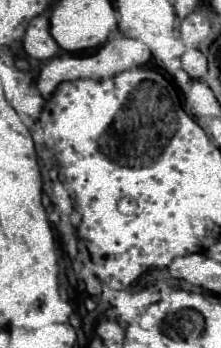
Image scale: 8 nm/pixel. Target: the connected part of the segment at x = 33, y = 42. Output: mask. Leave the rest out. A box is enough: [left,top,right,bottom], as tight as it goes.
[23,16,59,60]

